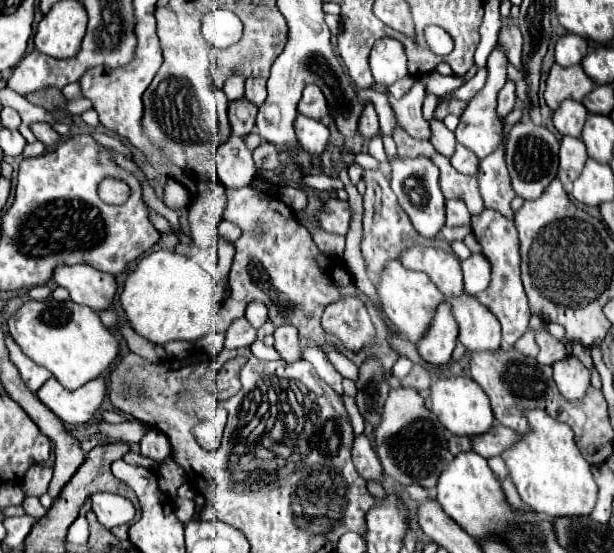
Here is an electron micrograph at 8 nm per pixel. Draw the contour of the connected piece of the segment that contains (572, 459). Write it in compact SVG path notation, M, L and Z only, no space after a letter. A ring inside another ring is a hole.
M542 410L524 412L524 416L528 418L530 430L500 454L522 502L528 504L534 512L544 512L550 518L590 514L596 504L598 488L590 474L590 464L582 458L574 442L572 428L550 418Z

